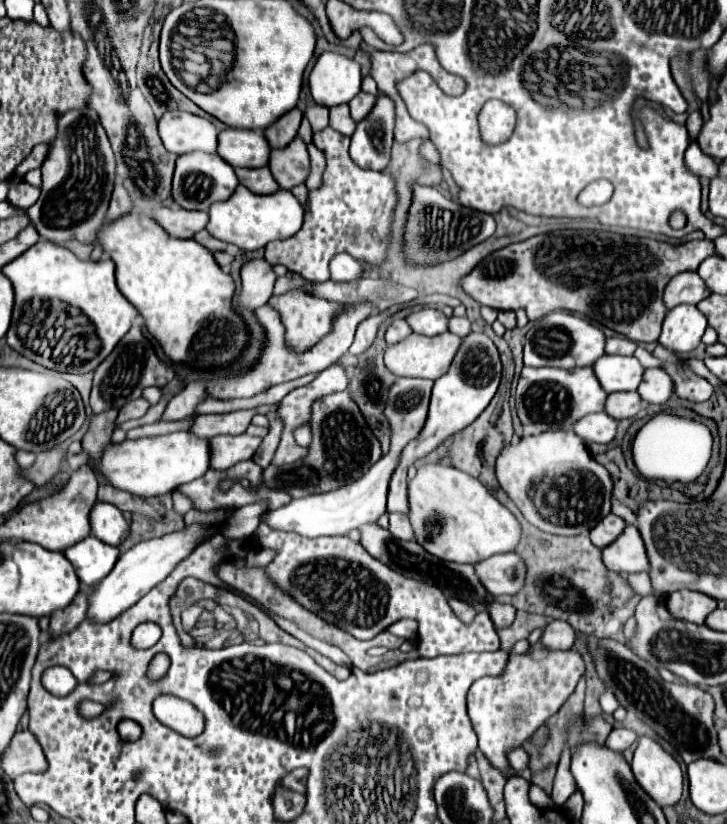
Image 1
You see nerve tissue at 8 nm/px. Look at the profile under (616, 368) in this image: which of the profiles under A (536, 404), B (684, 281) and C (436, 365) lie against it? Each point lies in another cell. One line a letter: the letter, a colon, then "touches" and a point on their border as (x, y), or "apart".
A: touches (599, 380)
B: apart
C: apart

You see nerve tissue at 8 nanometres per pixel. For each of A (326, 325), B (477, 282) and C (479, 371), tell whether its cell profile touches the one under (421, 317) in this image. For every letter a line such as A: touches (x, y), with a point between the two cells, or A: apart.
A: apart
B: apart
C: apart

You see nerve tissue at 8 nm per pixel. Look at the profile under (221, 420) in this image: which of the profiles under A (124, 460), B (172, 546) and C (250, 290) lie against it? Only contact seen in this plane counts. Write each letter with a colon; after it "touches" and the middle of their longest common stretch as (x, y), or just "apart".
A: touches (199, 436)
B: apart
C: apart

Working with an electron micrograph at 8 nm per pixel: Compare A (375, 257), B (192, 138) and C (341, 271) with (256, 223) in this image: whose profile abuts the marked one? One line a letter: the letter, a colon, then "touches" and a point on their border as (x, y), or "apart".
A: touches (292, 235)
B: apart
C: apart

